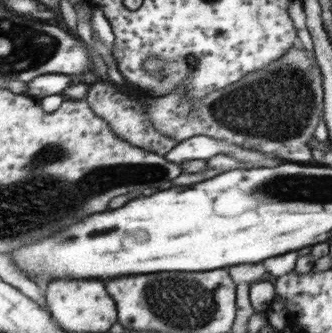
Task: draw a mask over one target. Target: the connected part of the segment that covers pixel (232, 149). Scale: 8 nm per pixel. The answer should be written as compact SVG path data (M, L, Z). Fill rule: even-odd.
M202 135L181 140L176 143L171 152L166 153L163 157L172 163L178 163L184 160L205 161L216 154L230 155L236 161L252 163L254 167L275 167L284 162L282 159L266 160L259 151L240 148L236 144Z

